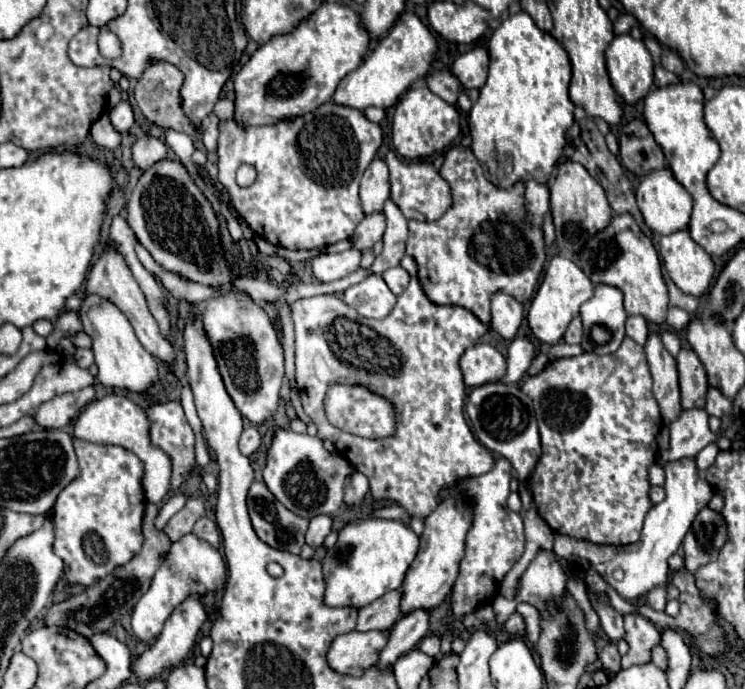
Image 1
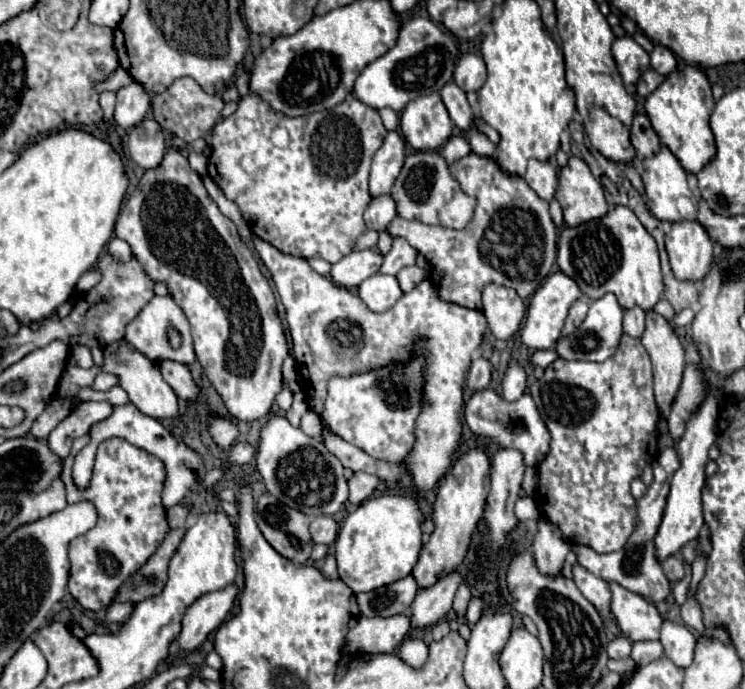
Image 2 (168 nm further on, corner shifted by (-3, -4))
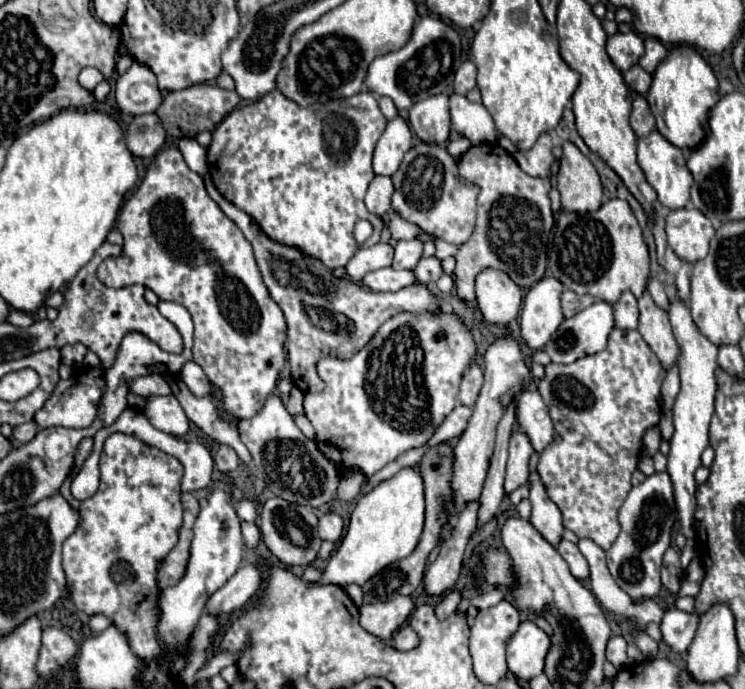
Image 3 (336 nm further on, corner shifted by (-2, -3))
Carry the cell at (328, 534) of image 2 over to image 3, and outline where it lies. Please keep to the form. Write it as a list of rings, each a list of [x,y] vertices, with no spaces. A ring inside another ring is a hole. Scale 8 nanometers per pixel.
[[[329,512],[325,516],[319,518],[319,536],[323,540],[331,540],[331,542],[339,542],[343,536],[343,516],[337,512]]]

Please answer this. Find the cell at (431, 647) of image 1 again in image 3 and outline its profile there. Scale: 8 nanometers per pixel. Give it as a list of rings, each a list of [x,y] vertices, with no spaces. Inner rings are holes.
[[[453,588],[453,590],[445,592],[445,594],[443,594],[443,600],[435,606],[437,618],[441,618],[441,620],[443,620],[443,618],[447,618],[449,614],[453,614],[453,612],[457,610],[457,606],[459,606],[461,598],[463,598],[463,594],[461,594],[461,590],[457,590],[457,588]]]

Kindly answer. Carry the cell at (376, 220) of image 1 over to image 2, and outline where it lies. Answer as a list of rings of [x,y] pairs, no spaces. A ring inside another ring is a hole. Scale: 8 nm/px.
[[[378,197],[378,199],[372,199],[368,209],[364,211],[364,221],[366,221],[366,227],[368,229],[374,229],[374,231],[384,231],[390,221],[396,217],[396,205],[392,201],[392,197]]]

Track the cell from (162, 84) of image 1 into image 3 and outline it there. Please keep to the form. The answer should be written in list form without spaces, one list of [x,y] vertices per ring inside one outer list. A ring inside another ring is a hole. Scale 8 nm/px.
[[[195,84],[185,90],[169,92],[165,96],[163,104],[159,106],[157,116],[163,120],[163,126],[169,136],[193,138],[203,130],[213,130],[217,126],[217,122],[221,122],[221,118],[225,118],[225,114],[233,112],[241,102],[243,102],[243,98],[237,92],[223,90],[223,88],[211,86],[211,84]]]

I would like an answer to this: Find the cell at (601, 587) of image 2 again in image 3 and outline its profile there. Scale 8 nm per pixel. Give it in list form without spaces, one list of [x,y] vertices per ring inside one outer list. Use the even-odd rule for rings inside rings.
[[[563,538],[563,540],[557,544],[557,552],[559,552],[559,554],[563,556],[563,560],[569,564],[569,570],[571,570],[571,574],[573,574],[577,580],[583,580],[583,578],[589,576],[589,566],[587,566],[583,554],[579,552],[579,548],[577,548],[573,542],[569,542],[569,540]]]

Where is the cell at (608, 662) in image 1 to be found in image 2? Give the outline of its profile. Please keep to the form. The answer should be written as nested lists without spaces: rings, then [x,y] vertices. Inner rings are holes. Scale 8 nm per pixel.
[[[616,637],[614,641],[608,643],[608,657],[610,659],[626,659],[630,655],[632,643],[626,637]]]

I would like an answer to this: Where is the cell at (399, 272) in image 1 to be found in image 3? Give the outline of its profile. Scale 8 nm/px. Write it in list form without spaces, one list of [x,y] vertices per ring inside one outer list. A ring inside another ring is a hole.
[[[437,256],[421,258],[419,264],[417,264],[417,268],[413,272],[415,272],[415,276],[417,276],[419,282],[435,282],[443,274],[441,260]]]

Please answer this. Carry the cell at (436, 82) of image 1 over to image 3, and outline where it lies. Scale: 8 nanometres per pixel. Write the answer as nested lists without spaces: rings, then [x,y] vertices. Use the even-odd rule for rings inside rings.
[[[451,94],[449,100],[451,100],[451,128],[455,132],[469,138],[471,144],[497,140],[493,118],[489,116],[483,104],[469,102],[465,96],[459,94]]]

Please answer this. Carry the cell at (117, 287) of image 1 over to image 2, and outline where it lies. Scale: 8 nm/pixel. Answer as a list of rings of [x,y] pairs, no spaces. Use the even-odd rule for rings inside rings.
[[[166,359],[160,363],[160,371],[162,371],[162,377],[166,379],[166,383],[174,389],[174,393],[178,397],[194,399],[194,401],[198,399],[198,387],[184,363]]]

